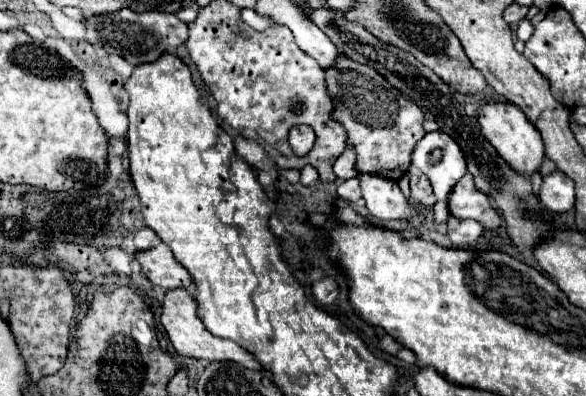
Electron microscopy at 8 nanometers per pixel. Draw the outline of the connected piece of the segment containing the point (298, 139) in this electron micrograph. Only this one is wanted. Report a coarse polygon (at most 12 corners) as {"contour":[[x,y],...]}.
{"contour":[[296,125],[288,133],[294,155],[304,157],[316,143],[310,125]]}

